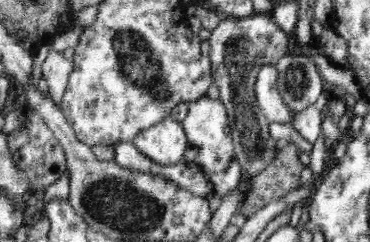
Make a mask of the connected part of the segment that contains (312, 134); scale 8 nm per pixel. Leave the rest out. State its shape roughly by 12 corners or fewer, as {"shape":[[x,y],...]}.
{"shape":[[328,86],[312,106],[294,113],[289,122],[311,144],[316,142],[327,101]]}

